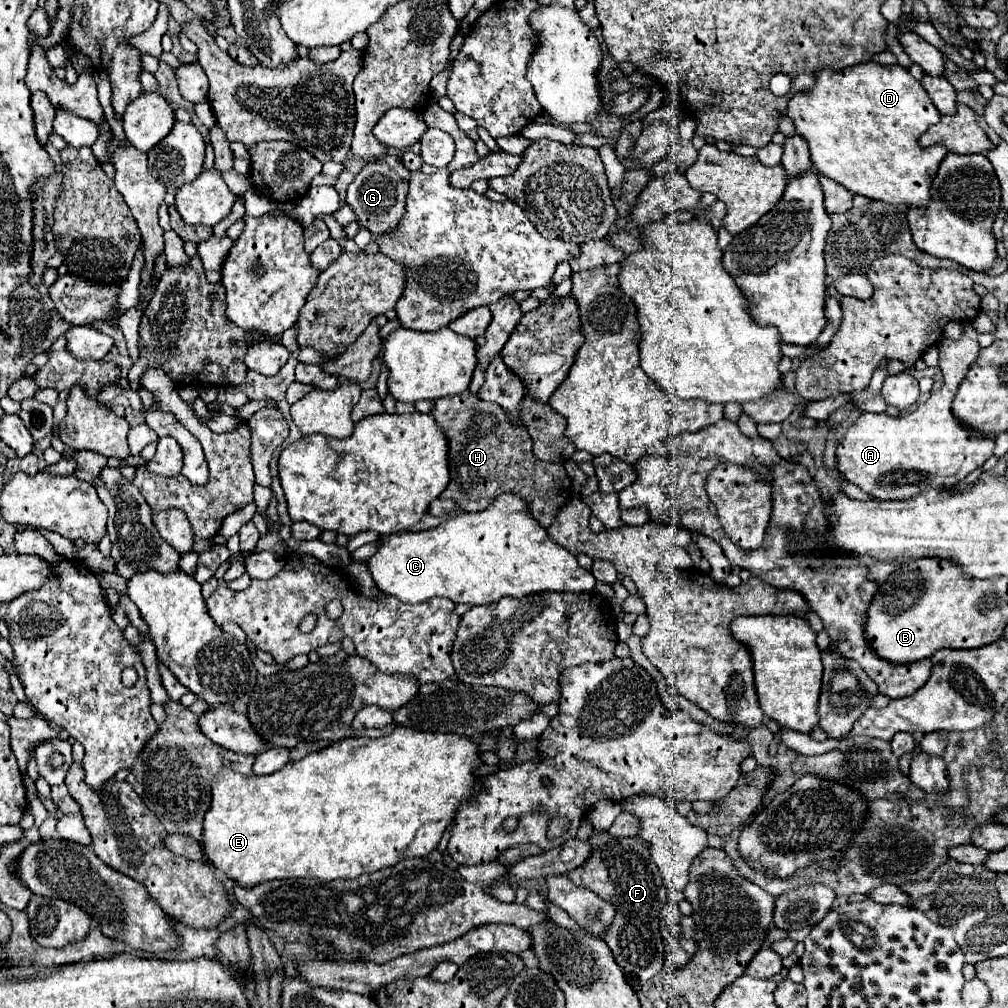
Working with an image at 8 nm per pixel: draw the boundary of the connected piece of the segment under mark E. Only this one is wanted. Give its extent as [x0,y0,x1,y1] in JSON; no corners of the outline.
[202,725,480,887]

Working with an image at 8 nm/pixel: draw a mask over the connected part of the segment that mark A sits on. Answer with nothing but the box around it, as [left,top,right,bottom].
[836,323,994,499]

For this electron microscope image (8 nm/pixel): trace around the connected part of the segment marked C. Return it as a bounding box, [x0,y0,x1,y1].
[366,493,594,605]

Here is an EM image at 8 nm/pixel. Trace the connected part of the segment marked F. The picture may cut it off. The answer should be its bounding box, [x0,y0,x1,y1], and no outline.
[568,833,668,983]

